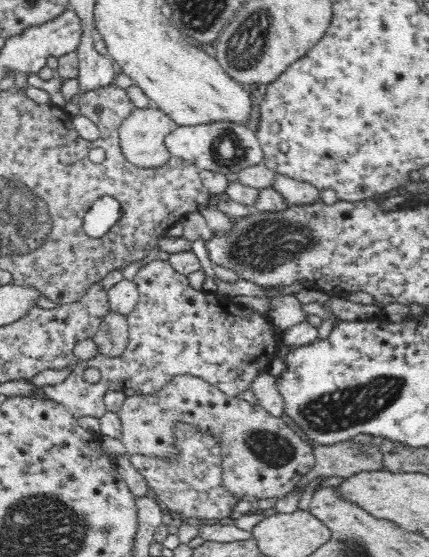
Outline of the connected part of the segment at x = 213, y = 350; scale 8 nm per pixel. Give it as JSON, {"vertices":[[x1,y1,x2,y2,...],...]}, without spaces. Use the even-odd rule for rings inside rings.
{"vertices":[[155,259,141,266,134,279,139,299,134,310,127,316,129,343,120,358,97,355,91,360,77,361,68,376,60,383,44,385,40,394,64,405,78,419,81,416,102,418,106,412,104,395,112,391,133,390,135,394,146,395,158,392,169,380,178,375,192,375,202,378,230,397,243,396,251,390,252,381,269,370,270,363,280,350,280,330,271,323,265,314,255,309,243,307,227,295,198,290,190,286,187,277,178,274,169,261],[86,368,98,368,100,379,94,383,84,380]]}

